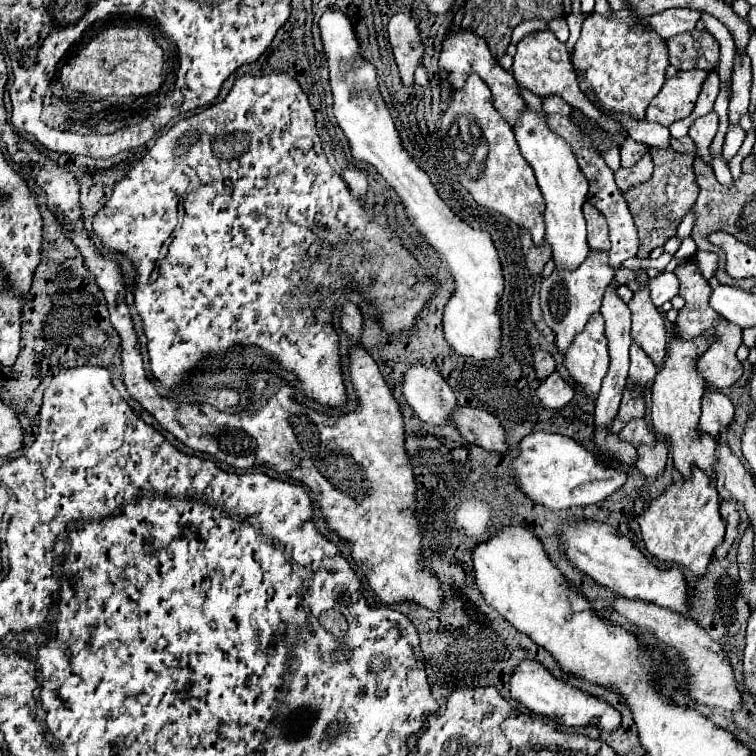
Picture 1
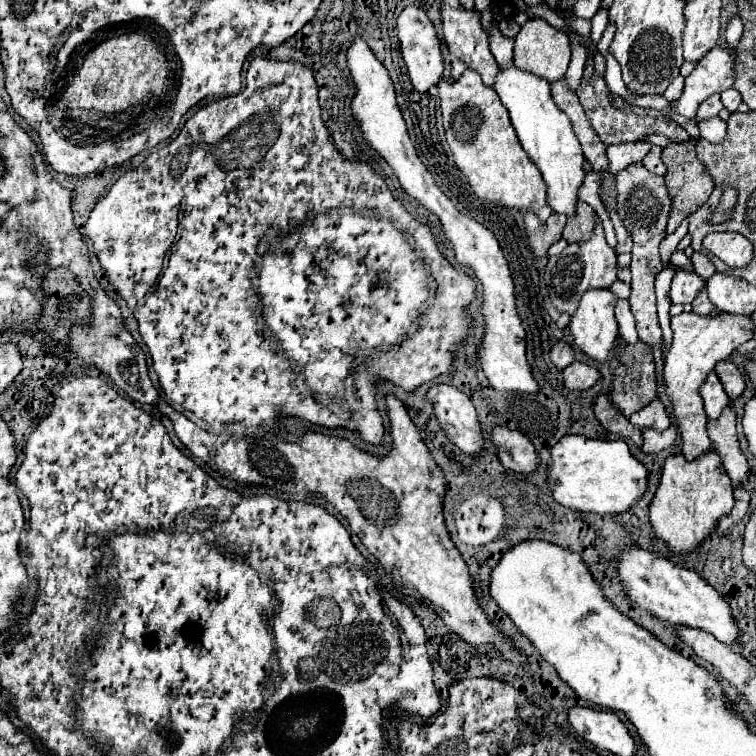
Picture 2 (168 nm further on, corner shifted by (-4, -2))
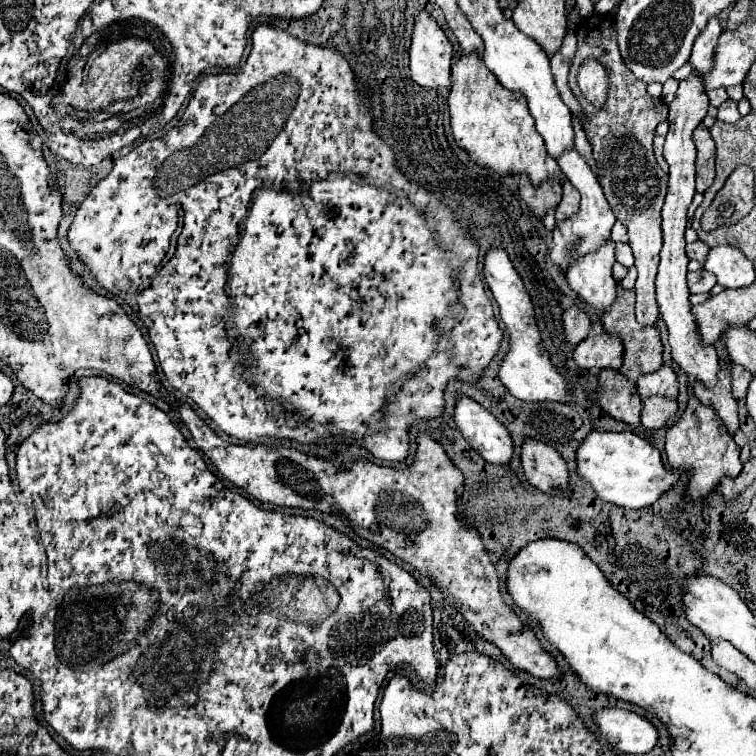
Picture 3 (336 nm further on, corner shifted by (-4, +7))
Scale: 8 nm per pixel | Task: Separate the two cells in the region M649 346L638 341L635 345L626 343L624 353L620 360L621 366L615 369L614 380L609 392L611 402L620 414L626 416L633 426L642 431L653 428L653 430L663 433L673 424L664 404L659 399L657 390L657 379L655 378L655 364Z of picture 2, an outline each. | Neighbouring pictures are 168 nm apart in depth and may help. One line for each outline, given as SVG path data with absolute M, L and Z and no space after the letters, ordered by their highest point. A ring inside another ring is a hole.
M626 343L609 395L615 408L627 419L658 398L653 359L652 351L645 343Z
M659 397L645 405L645 408L634 412L630 416L629 422L642 431L653 428L653 430L660 433L668 430L670 425L673 424L671 415L666 412L664 404Z

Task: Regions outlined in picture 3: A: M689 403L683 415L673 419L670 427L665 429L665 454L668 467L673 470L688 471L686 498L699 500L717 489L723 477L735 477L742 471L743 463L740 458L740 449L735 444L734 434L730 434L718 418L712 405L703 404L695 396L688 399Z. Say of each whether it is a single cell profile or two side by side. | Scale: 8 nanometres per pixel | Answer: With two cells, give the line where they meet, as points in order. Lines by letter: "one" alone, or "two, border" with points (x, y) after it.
A: one

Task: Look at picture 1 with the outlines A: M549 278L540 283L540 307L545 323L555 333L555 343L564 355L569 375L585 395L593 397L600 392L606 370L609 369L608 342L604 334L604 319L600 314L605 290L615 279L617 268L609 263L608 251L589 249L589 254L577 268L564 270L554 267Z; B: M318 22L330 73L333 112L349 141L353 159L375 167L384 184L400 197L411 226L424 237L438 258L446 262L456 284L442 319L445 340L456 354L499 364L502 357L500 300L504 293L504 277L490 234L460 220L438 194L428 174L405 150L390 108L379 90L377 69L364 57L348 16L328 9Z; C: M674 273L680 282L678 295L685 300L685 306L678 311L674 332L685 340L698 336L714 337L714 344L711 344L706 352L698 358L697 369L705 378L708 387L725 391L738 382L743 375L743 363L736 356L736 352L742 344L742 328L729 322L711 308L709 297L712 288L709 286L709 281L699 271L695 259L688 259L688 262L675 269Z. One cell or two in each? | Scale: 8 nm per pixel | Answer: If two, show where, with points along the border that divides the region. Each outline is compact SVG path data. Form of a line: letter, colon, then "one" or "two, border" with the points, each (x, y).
A: two, border (599, 312), (595, 311), (587, 319), (582, 329), (570, 341), (564, 355)
B: one
C: one

